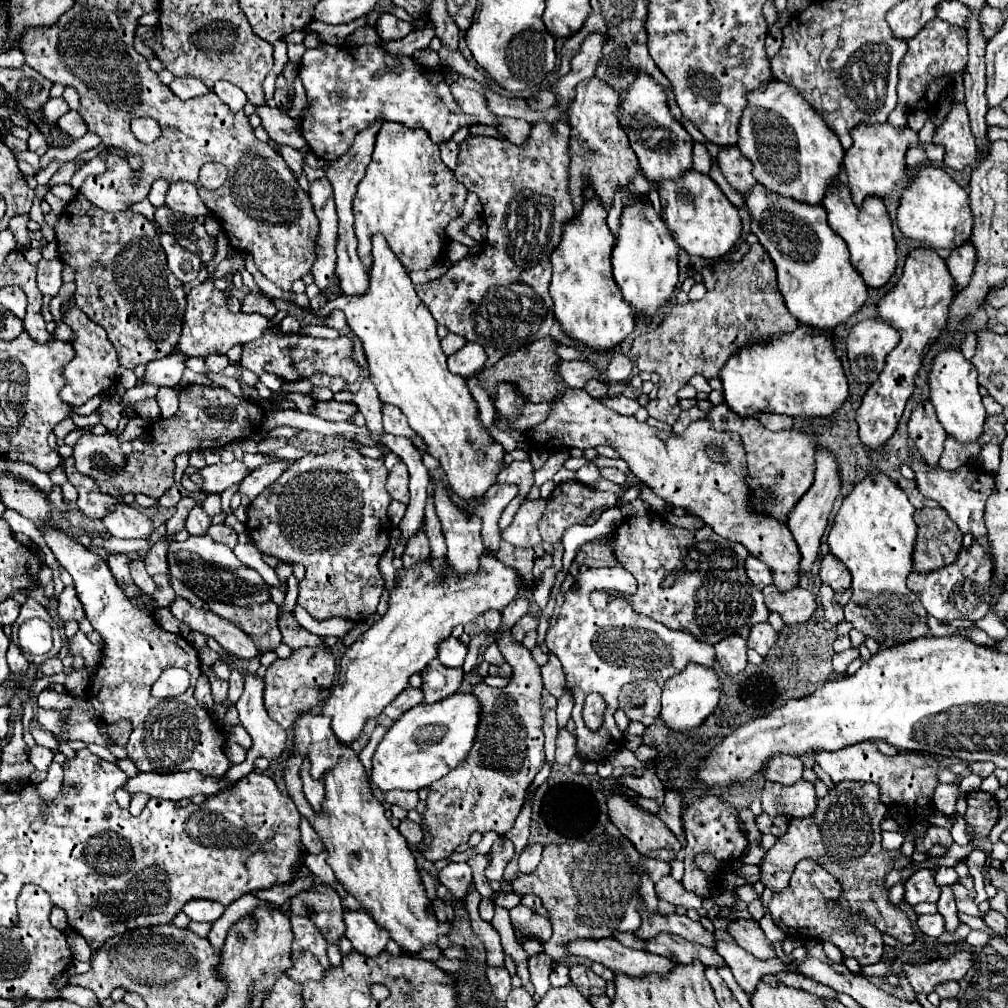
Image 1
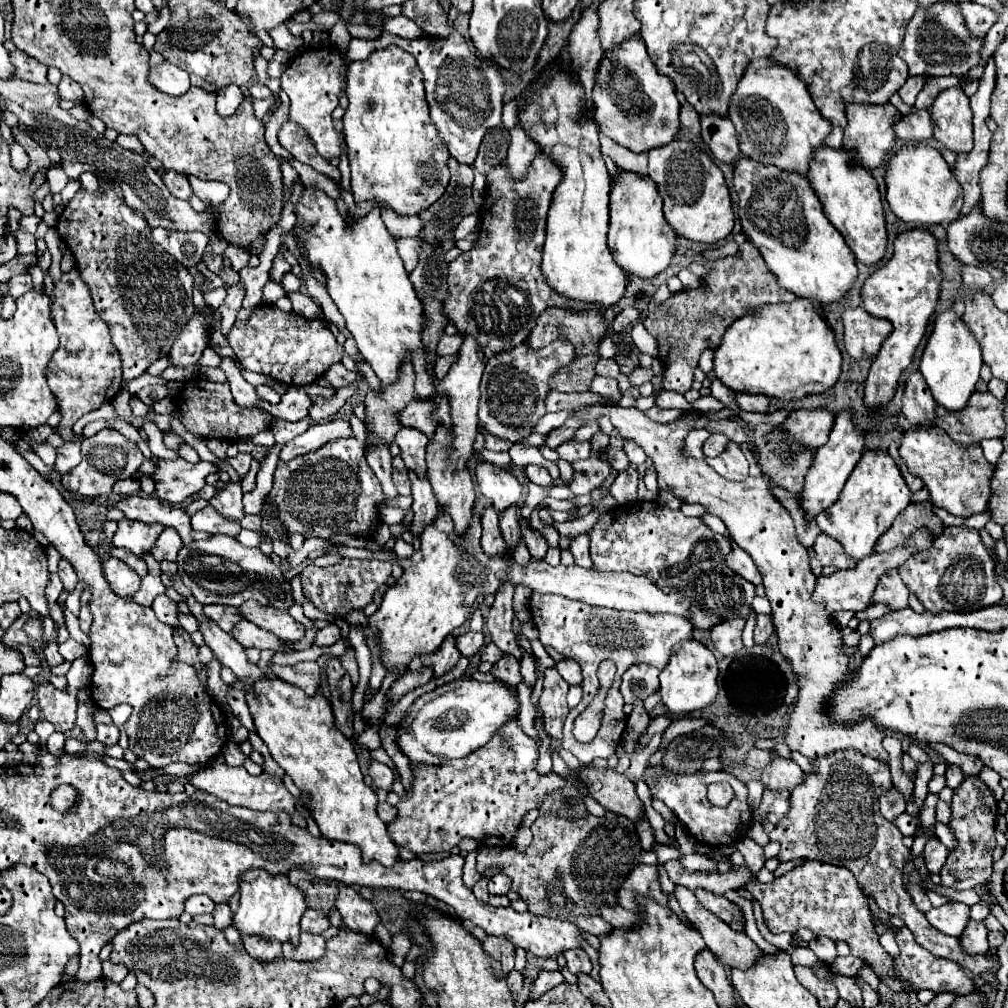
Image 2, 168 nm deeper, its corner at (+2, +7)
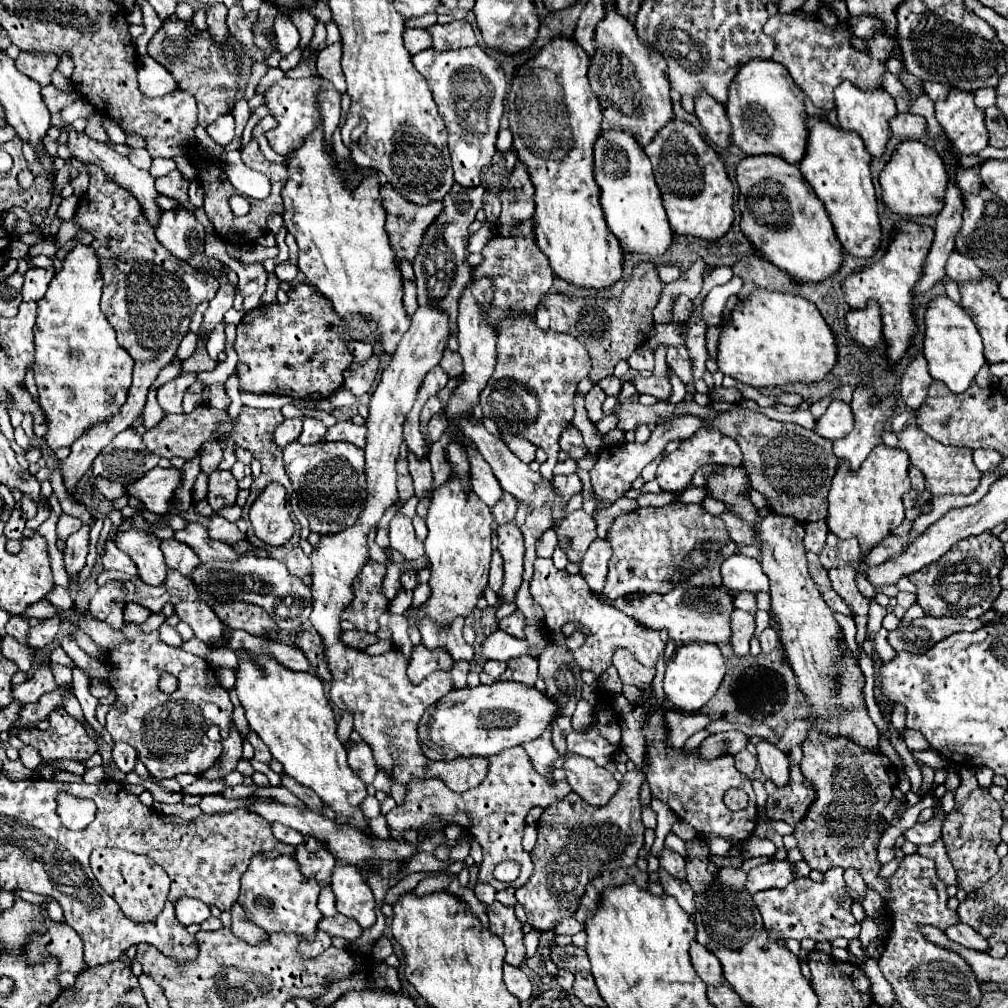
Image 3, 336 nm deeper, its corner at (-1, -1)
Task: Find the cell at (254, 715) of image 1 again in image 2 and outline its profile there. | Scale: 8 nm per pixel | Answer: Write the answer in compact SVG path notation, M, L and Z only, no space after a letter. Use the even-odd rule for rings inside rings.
M198 621L198 631L202 633L204 643L214 651L216 659L222 665L230 667L234 675L246 683L246 689L250 689L254 681L264 679L258 665L248 663L244 647L236 639L232 639L228 633L224 633L214 621L204 621L204 623Z

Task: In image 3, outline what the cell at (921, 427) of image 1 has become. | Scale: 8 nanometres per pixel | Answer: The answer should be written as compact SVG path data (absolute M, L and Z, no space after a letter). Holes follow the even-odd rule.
M917 355L909 363L909 367L905 369L903 379L901 379L901 389L903 389L901 397L911 411L917 411L925 403L925 395L927 395L931 383L933 383L933 379L927 371L927 361L923 355Z

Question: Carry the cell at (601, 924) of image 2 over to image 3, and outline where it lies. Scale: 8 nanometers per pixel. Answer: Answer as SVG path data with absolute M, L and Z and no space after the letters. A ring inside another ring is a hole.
M571 917L569 921L561 921L561 925L555 927L555 933L557 935L575 935L575 933L579 933L583 929L585 929L585 925L579 923L575 917Z

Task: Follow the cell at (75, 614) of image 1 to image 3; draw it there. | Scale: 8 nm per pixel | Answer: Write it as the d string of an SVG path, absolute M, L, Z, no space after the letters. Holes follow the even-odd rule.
M81 527L77 533L69 535L63 551L63 561L69 577L77 575L85 567L87 545L89 545L89 527Z

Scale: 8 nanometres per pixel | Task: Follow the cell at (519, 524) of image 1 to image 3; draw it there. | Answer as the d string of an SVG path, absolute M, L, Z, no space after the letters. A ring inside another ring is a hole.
M467 447L469 453L469 461L471 461L471 487L473 493L487 503L489 507L497 505L497 501L501 501L503 497L503 489L497 481L497 477L493 477L493 471L489 469L489 463L481 457L481 453L477 453L475 449Z

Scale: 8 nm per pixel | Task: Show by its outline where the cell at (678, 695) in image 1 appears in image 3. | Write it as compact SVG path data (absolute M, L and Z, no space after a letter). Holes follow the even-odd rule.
M713 643L681 645L667 663L667 671L663 679L665 697L671 703L671 707L677 709L679 713L695 713L715 695L723 675L725 675L725 663L717 645Z

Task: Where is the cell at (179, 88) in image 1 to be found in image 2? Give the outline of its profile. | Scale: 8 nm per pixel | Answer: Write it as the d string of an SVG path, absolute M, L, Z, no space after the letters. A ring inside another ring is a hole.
M162 63L158 67L150 67L148 71L148 83L168 95L184 95L190 89L190 77L184 69L178 69L176 65Z

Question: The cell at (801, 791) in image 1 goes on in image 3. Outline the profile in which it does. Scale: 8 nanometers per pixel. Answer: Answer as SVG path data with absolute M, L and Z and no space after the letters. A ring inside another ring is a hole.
M761 741L757 745L757 757L759 757L759 767L763 771L763 775L773 781L775 785L787 785L791 775L791 767L789 767L789 759L785 753L781 753L773 743L769 741Z

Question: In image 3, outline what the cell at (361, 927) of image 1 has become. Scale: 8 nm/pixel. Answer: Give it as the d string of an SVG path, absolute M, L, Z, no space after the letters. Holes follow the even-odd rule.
M335 865L331 887L337 899L337 911L355 919L361 929L375 923L375 899L355 865Z

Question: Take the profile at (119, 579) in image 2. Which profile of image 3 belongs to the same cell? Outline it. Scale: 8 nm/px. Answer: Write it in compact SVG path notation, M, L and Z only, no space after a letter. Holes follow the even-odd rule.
M109 581L93 595L89 603L89 611L109 623L113 629L123 625L123 609L125 609L125 585L121 581Z

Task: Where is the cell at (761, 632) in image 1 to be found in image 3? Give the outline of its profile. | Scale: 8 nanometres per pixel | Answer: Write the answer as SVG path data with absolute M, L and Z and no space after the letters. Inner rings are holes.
M767 627L761 635L759 635L759 643L761 643L761 649L763 653L771 653L777 645L779 645L779 635L773 627Z

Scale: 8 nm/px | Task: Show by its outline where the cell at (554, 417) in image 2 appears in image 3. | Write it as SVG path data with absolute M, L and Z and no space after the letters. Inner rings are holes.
M593 385L593 389L585 395L585 409L589 413L589 419L593 423L597 423L601 417L603 417L603 411L601 411L601 405L605 401L605 393L601 393L601 389L597 389L597 385Z

